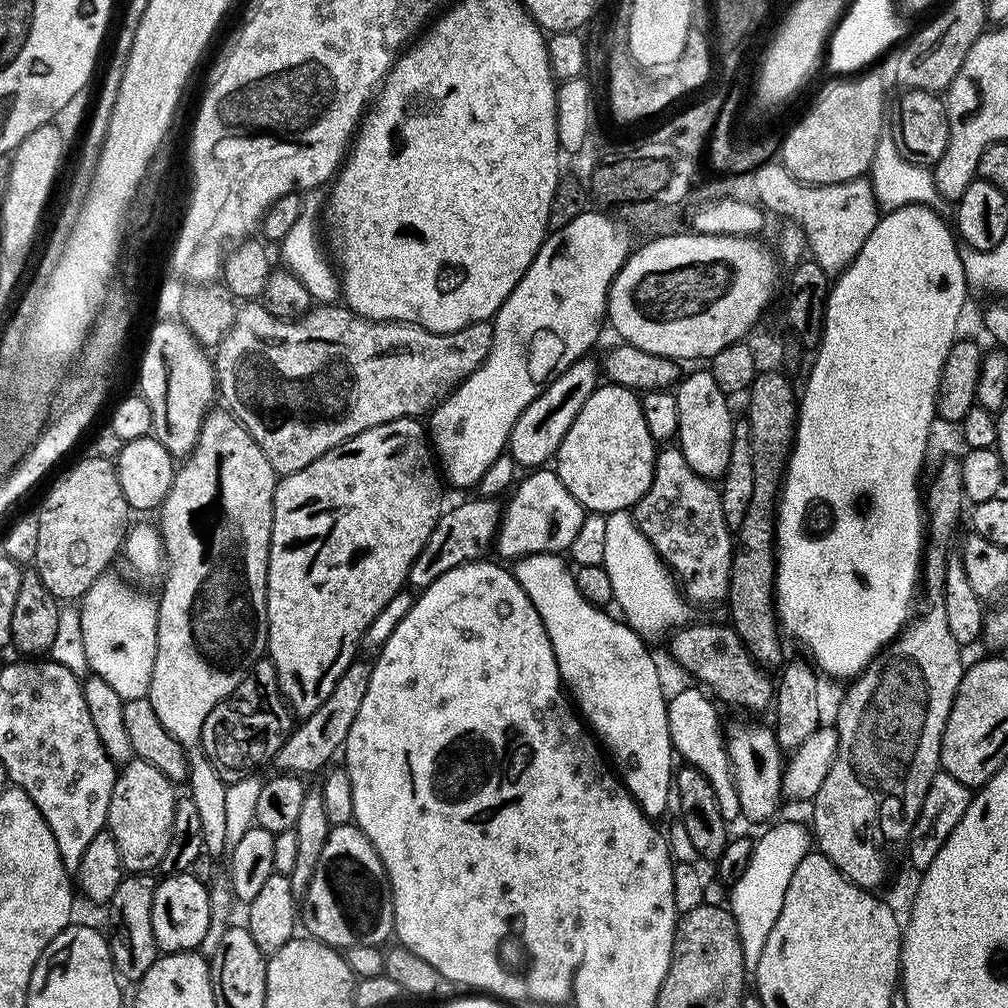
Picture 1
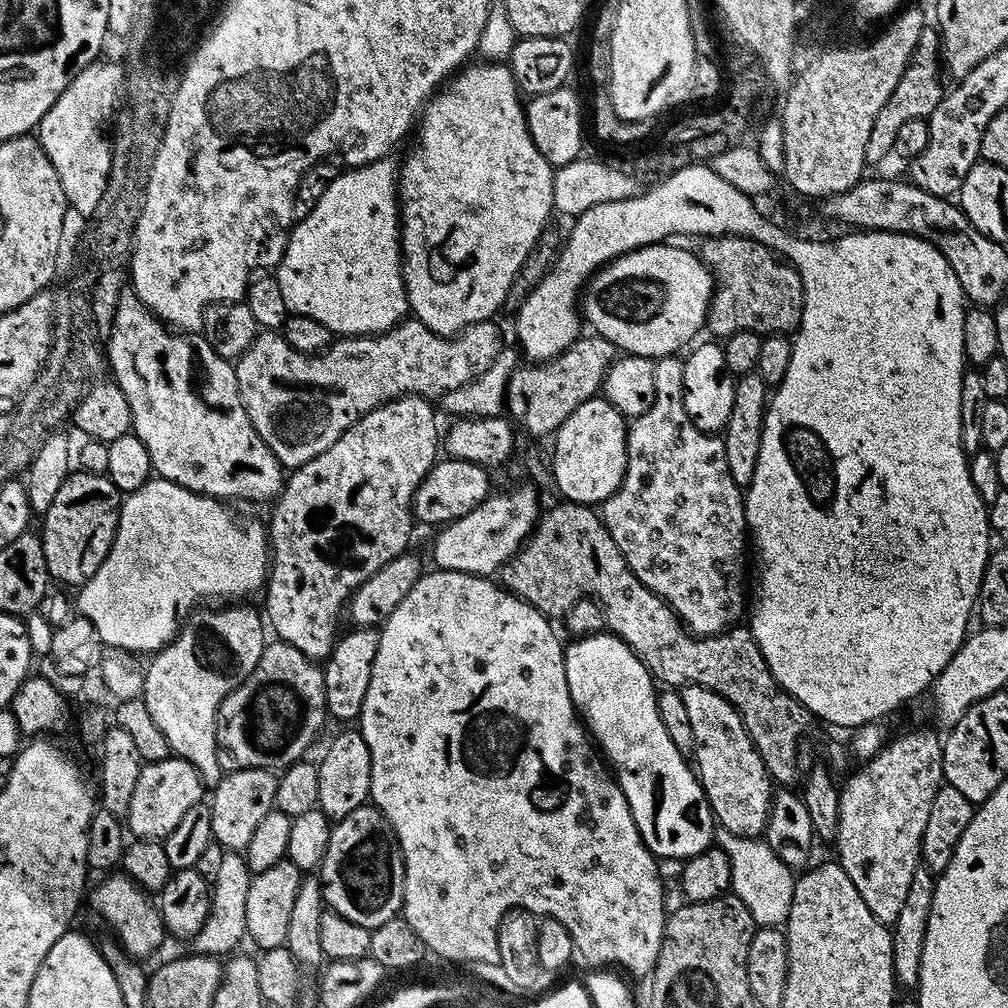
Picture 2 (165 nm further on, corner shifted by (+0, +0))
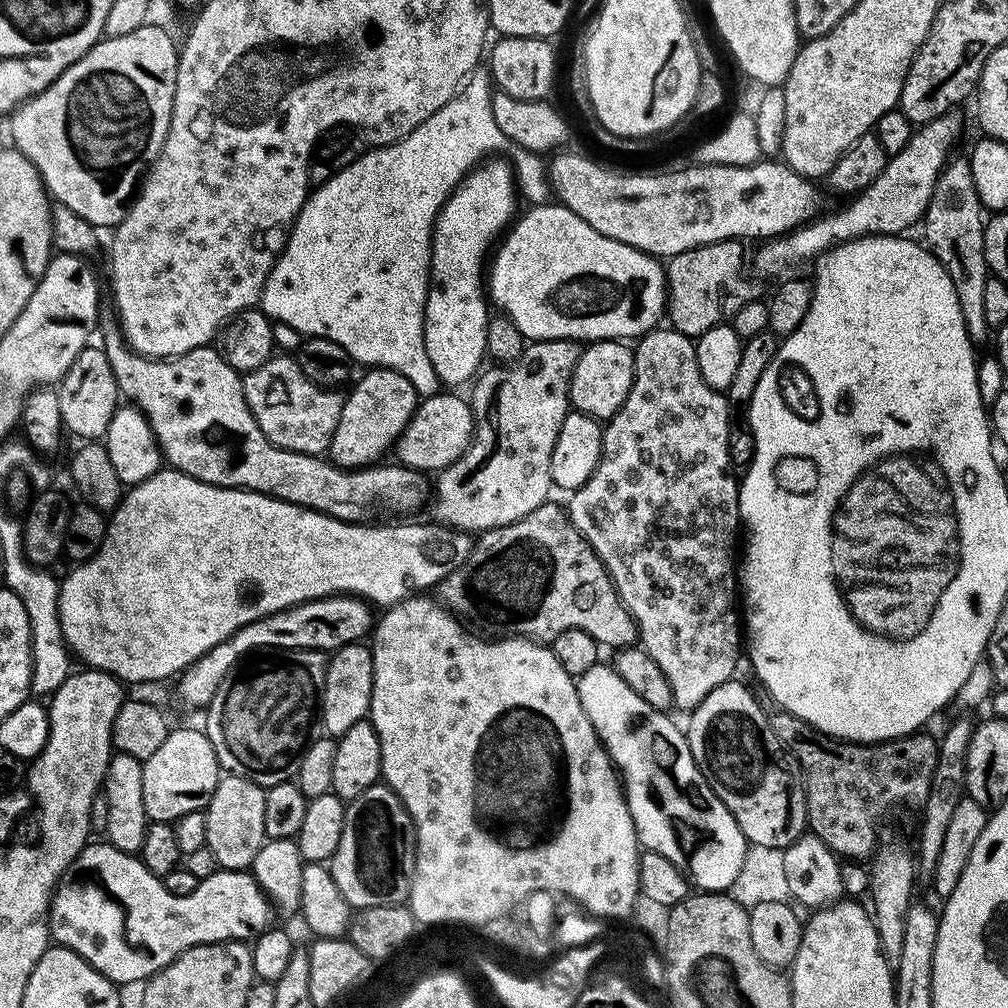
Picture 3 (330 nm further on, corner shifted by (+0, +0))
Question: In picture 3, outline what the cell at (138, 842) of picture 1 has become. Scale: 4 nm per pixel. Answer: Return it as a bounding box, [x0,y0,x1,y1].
[142,727,222,822]

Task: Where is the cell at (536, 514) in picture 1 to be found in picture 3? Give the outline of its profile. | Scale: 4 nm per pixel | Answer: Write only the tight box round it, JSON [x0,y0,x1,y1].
[58,466,474,682]

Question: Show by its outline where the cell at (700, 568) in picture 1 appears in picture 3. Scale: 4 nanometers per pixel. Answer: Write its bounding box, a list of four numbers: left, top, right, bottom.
[566,326,742,714]

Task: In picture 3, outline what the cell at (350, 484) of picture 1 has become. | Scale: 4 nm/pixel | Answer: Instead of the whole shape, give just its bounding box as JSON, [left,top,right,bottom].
[330,367,418,470]

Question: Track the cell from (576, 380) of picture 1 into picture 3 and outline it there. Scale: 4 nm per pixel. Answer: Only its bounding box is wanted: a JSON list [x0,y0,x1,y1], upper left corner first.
[398,390,474,474]

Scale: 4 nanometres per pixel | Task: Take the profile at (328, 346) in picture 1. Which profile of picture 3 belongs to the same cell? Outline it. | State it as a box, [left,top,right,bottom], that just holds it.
[243,354,344,456]

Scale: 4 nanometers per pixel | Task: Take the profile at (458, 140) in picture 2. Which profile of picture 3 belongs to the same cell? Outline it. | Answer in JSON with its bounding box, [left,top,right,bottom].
[424,158,518,385]

